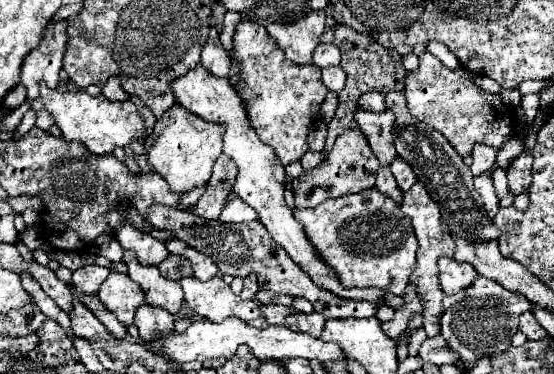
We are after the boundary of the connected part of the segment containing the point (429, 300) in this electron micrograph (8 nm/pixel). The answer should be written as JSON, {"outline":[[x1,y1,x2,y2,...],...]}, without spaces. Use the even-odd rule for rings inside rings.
{"outline":[[417,182,409,192,403,194,403,204,401,210,411,218,411,226,415,230,415,236,419,240,419,250,417,250,417,268,415,272,409,276,409,284,413,284,417,288,417,296,421,298,423,304,423,320,425,320,425,332,427,336,435,336,439,334,439,318,443,312,443,292,439,286,439,278,437,278,437,258,441,254,453,254,455,252,455,240,449,234,447,226,441,222,441,214,437,204,429,198,429,194,425,192,423,184]]}

